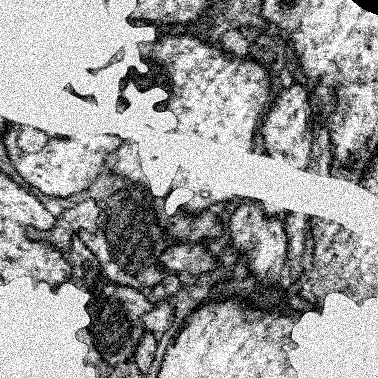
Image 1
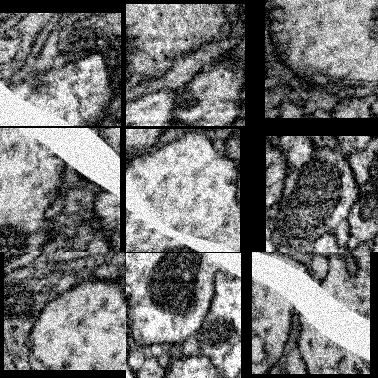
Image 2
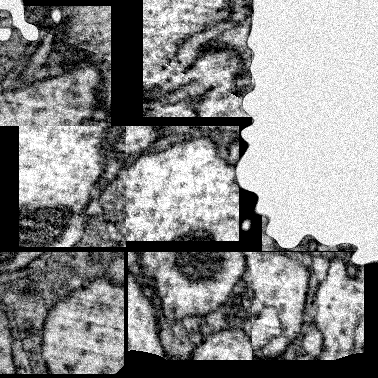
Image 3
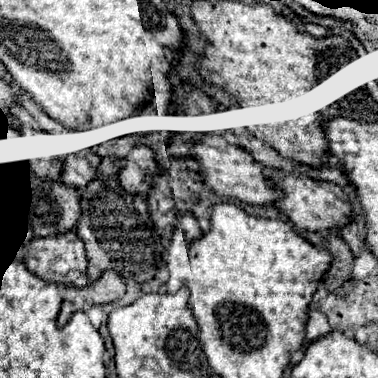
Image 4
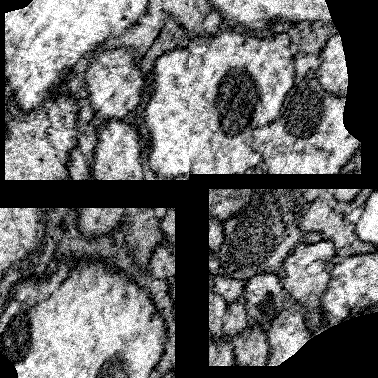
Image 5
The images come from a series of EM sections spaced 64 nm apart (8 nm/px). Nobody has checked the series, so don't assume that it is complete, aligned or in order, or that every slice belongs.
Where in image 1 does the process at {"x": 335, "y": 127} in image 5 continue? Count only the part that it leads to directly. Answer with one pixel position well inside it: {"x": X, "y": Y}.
{"x": 61, "y": 160}

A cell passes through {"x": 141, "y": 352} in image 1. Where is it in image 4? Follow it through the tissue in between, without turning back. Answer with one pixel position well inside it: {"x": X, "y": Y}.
{"x": 44, "y": 164}

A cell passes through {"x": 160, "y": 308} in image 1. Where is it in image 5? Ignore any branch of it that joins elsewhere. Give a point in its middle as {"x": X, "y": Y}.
{"x": 231, "y": 289}

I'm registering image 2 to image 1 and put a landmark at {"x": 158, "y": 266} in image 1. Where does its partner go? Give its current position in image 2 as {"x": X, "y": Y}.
{"x": 317, "y": 154}

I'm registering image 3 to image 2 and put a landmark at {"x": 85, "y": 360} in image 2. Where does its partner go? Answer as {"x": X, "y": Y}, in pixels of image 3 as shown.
{"x": 99, "y": 353}

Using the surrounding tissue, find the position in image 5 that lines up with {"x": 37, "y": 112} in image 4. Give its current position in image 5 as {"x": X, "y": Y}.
{"x": 165, "y": 374}

